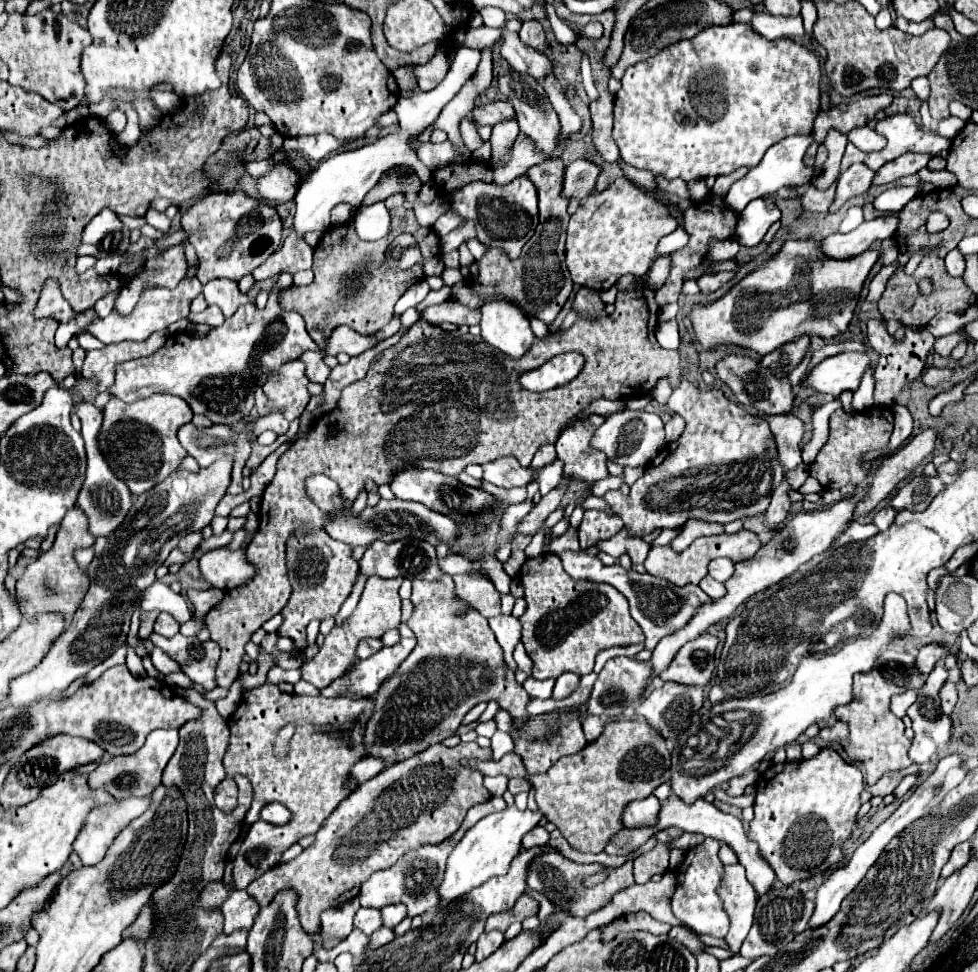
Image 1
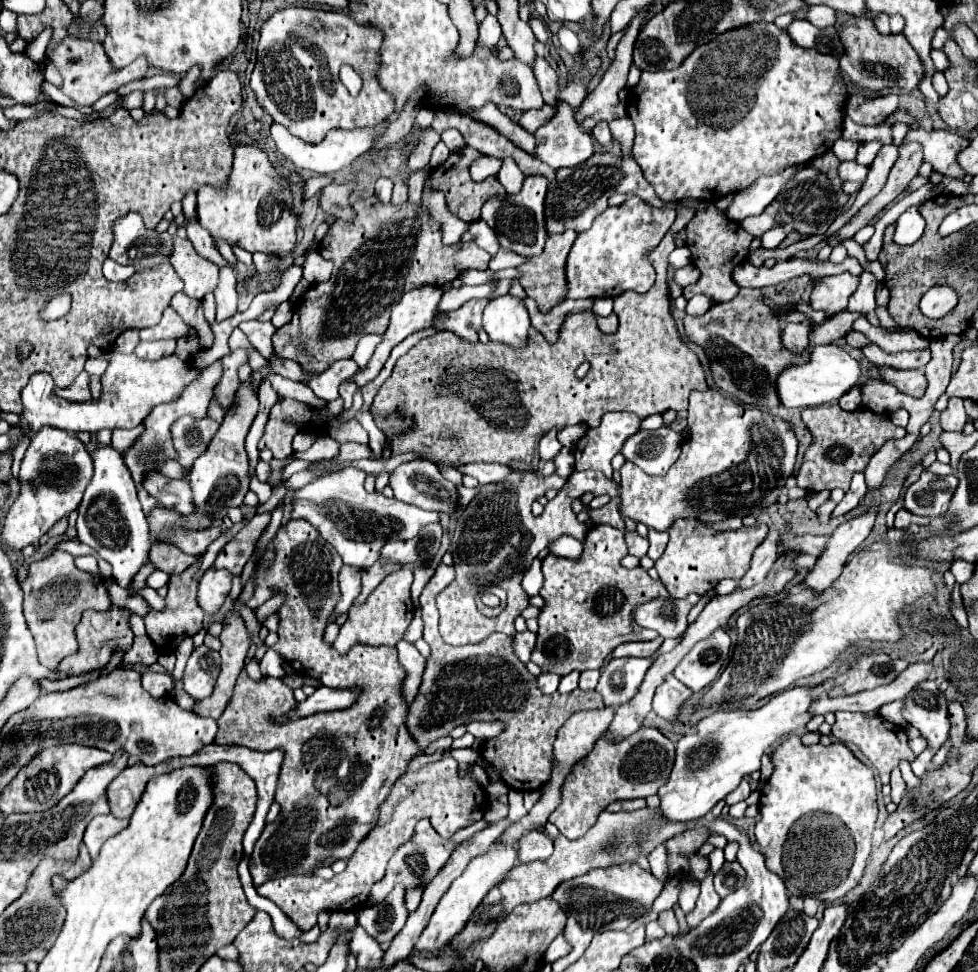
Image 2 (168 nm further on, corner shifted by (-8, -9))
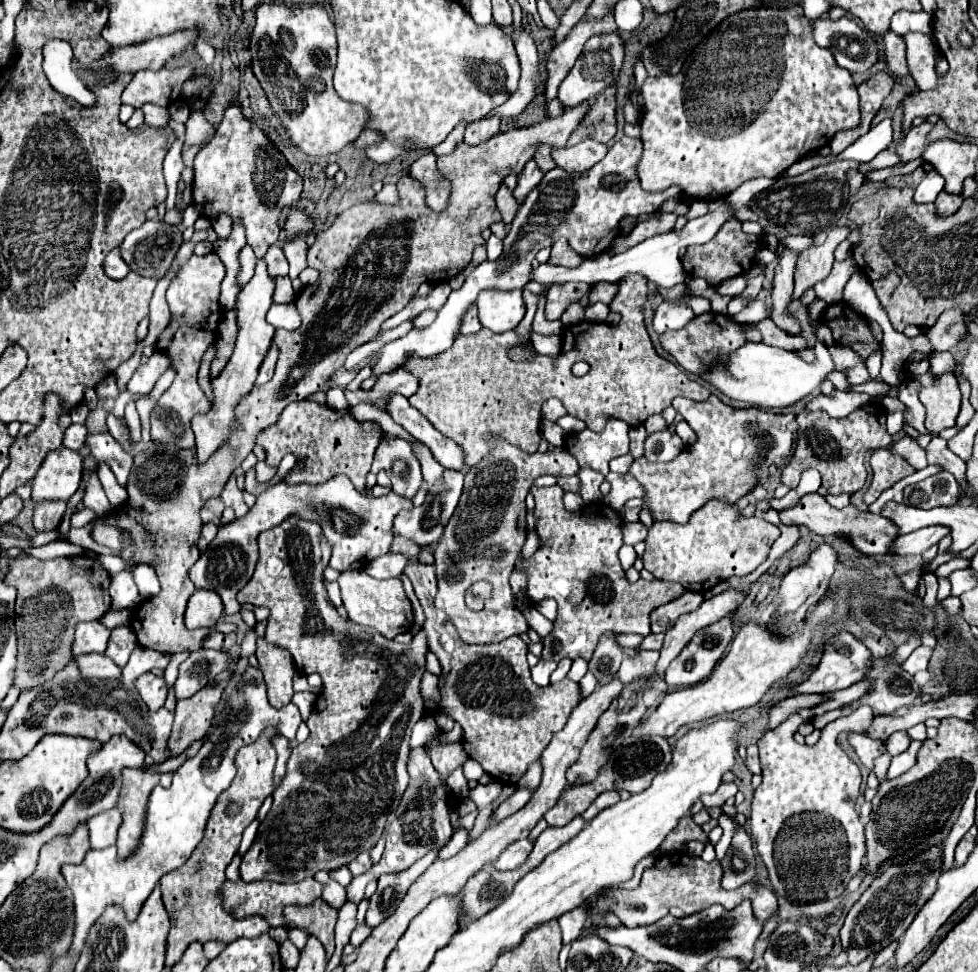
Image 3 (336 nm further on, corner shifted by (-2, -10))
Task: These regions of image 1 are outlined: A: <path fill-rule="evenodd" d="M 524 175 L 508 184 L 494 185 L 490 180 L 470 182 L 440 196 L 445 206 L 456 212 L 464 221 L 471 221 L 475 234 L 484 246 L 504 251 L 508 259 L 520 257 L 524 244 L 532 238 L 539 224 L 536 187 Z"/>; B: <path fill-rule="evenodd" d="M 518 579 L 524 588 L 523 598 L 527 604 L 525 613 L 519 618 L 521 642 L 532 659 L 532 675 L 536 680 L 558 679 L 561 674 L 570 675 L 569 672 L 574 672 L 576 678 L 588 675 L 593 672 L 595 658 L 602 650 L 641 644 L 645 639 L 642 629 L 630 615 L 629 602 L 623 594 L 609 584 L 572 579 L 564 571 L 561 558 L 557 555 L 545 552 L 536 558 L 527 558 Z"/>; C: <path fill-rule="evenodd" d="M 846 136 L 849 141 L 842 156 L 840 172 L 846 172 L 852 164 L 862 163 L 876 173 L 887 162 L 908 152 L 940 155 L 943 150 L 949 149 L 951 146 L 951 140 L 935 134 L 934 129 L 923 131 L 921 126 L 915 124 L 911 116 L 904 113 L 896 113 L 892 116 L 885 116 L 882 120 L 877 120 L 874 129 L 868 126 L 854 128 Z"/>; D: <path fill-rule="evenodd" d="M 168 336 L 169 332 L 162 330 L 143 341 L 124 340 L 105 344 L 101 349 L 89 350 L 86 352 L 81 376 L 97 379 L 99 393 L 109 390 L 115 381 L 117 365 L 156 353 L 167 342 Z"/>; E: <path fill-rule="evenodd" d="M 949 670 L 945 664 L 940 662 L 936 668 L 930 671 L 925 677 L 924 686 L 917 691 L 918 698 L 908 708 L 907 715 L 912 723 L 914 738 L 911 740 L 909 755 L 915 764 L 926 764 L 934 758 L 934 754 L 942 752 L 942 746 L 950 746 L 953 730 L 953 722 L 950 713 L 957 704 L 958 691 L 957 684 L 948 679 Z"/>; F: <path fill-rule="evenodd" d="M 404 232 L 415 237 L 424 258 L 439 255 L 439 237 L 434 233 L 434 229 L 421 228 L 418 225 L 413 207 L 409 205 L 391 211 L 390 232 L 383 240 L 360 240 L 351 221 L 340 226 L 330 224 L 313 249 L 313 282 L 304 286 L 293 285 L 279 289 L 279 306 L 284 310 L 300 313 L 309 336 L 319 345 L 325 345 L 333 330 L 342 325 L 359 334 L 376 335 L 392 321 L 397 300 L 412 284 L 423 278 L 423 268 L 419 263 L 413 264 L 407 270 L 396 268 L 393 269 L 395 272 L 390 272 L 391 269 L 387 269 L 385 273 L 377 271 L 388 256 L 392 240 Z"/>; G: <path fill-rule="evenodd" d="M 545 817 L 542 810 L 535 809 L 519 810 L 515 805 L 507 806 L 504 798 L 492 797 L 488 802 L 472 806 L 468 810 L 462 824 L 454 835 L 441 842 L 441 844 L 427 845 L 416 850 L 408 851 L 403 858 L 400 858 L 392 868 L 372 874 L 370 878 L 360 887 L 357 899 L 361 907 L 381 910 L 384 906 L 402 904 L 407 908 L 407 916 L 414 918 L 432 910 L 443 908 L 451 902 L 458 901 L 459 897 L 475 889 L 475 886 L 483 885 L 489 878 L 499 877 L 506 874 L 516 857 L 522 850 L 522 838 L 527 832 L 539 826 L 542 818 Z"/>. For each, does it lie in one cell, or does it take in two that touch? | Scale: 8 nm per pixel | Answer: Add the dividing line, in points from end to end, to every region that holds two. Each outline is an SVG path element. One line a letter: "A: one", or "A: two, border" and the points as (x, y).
A: one
B: one
C: two, border (872, 129), (880, 133), (885, 139), (884, 146), (880, 149), (860, 150), (848, 141)
D: one
E: two, border (947, 680), (939, 688), (937, 696), (940, 708), (949, 715)
F: one
G: two, border (507, 807), (482, 817), (448, 854), (443, 879), (438, 888), (439, 907)

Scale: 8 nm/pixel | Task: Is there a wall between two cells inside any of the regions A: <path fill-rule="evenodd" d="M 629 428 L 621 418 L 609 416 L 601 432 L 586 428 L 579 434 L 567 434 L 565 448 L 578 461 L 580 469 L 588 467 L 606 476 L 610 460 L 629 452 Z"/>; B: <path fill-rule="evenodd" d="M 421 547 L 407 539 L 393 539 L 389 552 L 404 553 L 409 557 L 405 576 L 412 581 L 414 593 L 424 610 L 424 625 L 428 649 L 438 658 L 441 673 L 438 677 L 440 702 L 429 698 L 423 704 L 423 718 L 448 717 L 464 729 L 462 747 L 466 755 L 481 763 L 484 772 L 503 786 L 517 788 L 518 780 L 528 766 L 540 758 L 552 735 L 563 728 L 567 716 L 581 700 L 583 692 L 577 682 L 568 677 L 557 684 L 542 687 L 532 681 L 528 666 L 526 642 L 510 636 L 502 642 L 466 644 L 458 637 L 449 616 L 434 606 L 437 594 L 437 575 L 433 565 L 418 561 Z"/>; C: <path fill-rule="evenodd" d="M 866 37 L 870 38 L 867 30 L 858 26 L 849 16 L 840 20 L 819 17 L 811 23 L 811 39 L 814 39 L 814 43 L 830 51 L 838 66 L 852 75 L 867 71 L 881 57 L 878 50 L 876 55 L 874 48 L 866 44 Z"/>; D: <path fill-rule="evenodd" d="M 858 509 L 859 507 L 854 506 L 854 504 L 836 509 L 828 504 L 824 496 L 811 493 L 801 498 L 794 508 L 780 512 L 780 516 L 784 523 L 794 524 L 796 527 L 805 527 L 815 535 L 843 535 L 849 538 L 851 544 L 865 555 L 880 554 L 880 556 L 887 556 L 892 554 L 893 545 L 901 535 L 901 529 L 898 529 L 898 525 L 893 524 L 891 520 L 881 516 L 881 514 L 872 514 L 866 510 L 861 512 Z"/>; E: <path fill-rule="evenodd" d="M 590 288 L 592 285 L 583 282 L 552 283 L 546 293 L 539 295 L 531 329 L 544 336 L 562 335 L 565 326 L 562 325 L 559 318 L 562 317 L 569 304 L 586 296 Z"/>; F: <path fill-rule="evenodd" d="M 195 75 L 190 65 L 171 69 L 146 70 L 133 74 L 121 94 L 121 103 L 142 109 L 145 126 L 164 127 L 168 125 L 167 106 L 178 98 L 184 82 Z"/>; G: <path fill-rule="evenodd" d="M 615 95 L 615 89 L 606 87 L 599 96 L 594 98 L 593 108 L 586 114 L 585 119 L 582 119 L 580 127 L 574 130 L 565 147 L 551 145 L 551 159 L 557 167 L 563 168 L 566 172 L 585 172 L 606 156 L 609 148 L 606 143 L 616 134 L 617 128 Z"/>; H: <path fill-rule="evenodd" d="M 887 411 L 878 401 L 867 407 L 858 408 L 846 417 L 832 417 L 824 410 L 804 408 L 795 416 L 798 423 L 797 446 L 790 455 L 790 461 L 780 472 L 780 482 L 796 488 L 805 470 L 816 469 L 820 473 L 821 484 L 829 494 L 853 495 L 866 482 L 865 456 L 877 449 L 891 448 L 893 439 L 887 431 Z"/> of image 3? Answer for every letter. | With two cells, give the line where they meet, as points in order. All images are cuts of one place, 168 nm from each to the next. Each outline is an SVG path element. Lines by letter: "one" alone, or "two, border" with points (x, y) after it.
A: one
B: one
C: one
D: one
E: two, border (546, 293), (544, 315), (549, 320), (558, 321)
F: two, border (140, 107), (147, 102), (166, 107)
G: two, border (605, 143), (588, 138), (565, 147)
H: one

